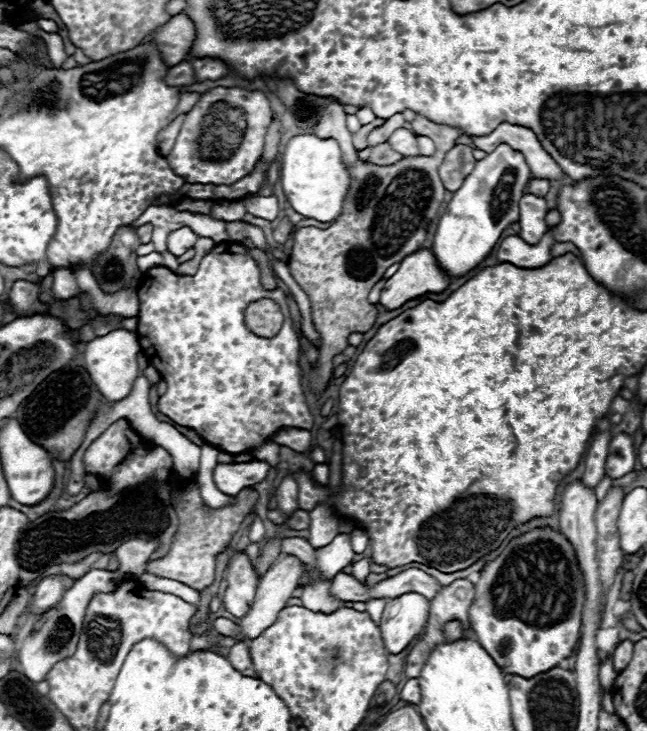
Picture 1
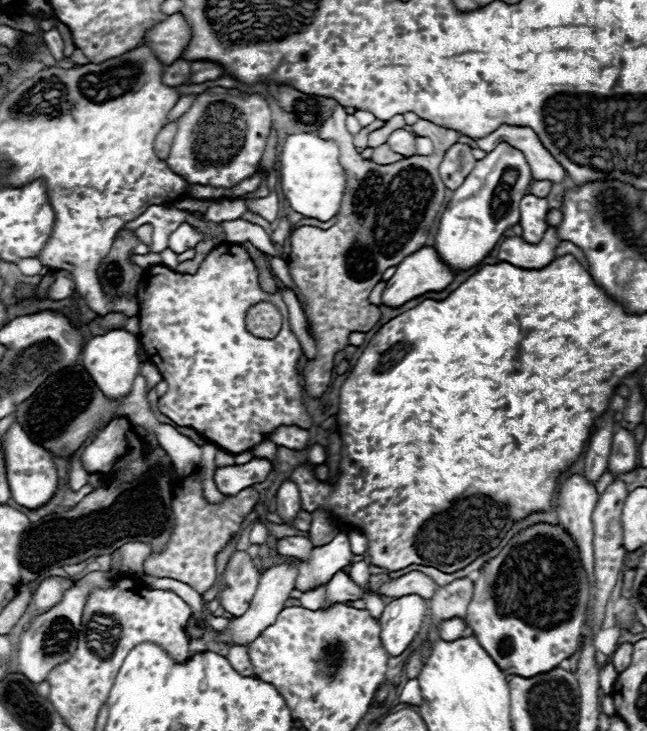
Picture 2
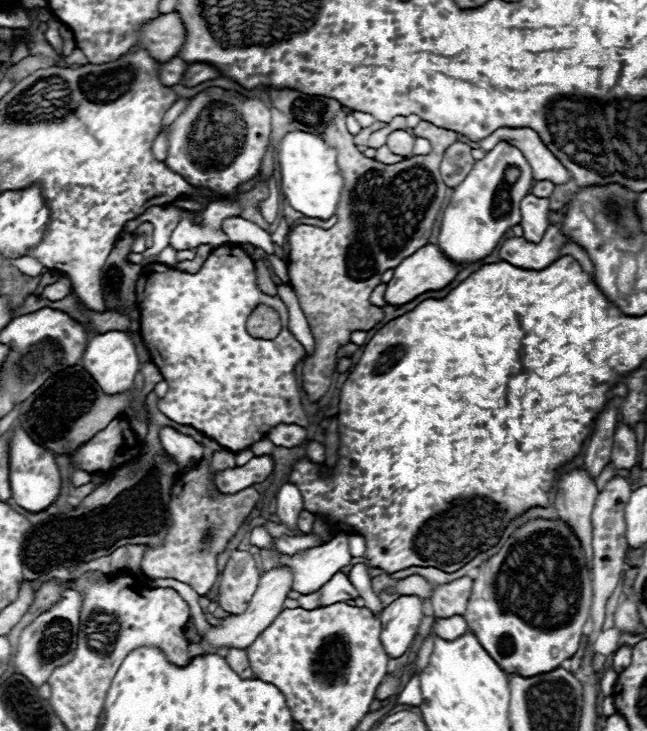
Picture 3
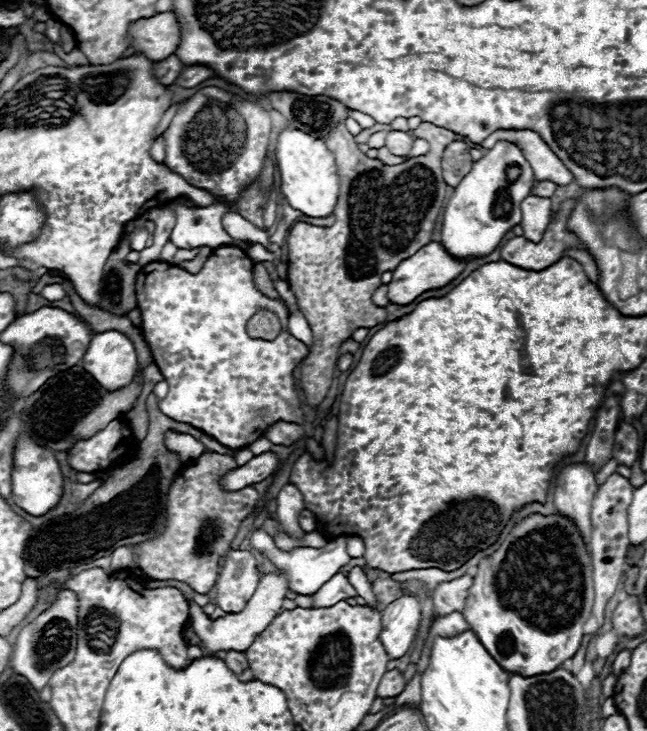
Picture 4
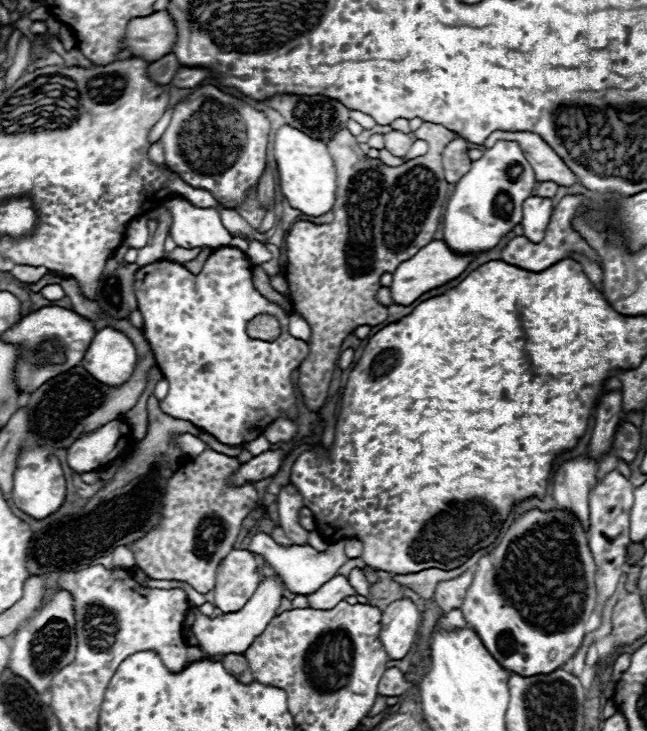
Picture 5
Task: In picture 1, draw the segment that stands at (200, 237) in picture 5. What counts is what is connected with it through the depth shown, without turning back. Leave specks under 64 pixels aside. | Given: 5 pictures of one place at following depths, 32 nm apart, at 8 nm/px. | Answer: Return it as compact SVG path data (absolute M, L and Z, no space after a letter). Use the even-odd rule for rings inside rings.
M220 202L220 204L214 204L210 216L216 218L216 220L224 220L224 222L236 222L236 220L242 220L246 214L246 208L240 202ZM188 226L178 228L174 232L168 234L168 242L166 242L166 250L172 252L174 256L182 256L188 248L192 248L198 240L198 234L194 234Z

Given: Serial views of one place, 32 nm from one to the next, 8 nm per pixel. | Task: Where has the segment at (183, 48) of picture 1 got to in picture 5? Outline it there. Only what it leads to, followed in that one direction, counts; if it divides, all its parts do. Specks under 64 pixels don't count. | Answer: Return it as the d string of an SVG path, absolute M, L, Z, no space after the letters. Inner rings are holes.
M154 12L148 18L134 18L128 22L126 48L134 56L154 62L172 52L176 38L178 30L172 16L168 12Z

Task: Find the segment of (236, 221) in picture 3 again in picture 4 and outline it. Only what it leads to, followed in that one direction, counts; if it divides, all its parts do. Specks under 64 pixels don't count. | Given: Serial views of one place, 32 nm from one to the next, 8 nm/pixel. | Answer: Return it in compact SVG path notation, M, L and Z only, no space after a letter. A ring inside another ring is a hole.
M226 214L222 226L224 226L224 230L228 232L228 236L232 240L260 244L266 250L270 250L270 236L268 236L268 232L262 230L262 228L258 228L258 226L254 226L254 224L250 224L240 214Z

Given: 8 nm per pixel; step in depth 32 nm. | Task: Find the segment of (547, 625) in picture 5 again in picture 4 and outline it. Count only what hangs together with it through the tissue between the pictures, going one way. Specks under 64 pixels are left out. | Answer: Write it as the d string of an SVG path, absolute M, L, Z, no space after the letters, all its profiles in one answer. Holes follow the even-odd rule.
M534 514L516 524L502 546L478 564L478 574L474 576L474 584L462 614L488 654L506 672L524 674L528 678L528 674L544 674L544 670L556 670L556 666L576 654L584 636L582 628L592 612L592 604L592 562L580 532L568 518L562 518L560 514Z

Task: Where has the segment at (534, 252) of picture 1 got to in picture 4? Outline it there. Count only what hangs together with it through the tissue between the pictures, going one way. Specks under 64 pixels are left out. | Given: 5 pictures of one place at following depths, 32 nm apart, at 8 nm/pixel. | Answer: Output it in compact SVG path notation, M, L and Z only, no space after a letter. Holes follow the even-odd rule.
M574 200L562 202L562 206L556 212L556 218L548 224L544 238L538 244L528 242L524 236L512 238L500 248L500 258L524 270L544 270L550 264L558 262L568 246L578 246L586 250L586 246L566 230L566 218L572 208Z

